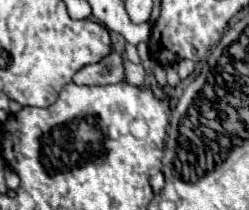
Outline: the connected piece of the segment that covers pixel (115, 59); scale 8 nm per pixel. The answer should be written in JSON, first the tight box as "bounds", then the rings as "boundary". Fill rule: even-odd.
{"bounds":[73,51,125,85],"boundary":[[[113,51],[103,61],[95,65],[87,65],[81,71],[77,71],[73,77],[73,83],[75,85],[109,85],[109,83],[121,83],[123,79],[125,79],[123,57]]]}

